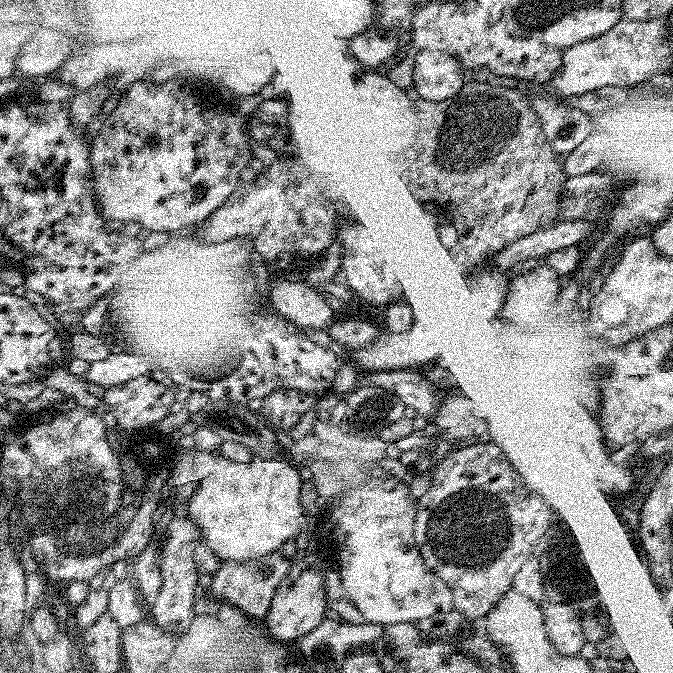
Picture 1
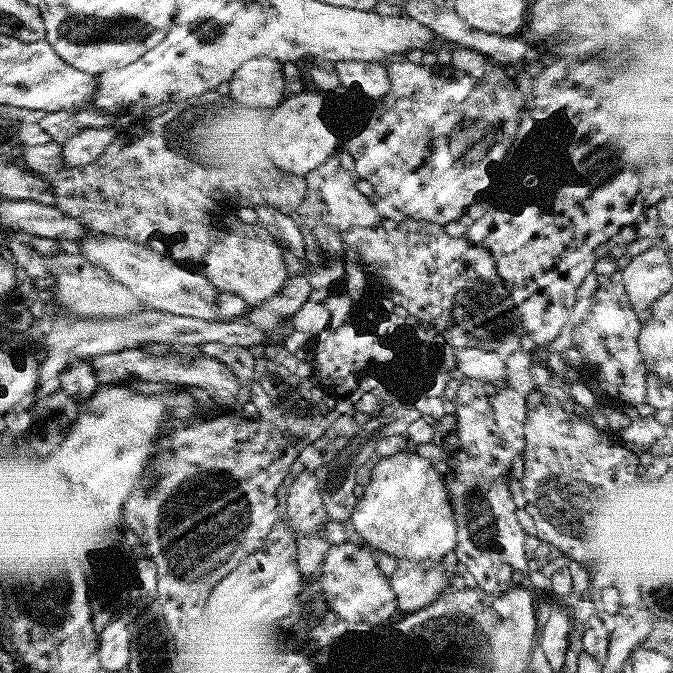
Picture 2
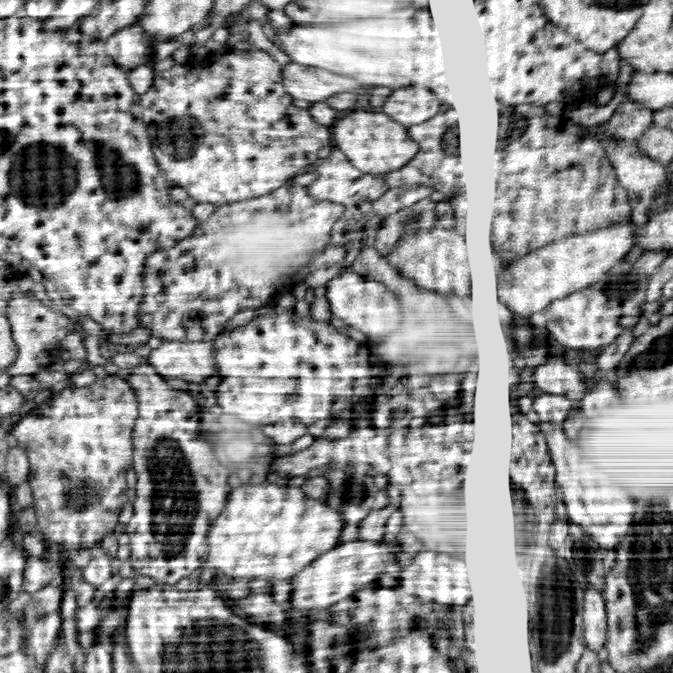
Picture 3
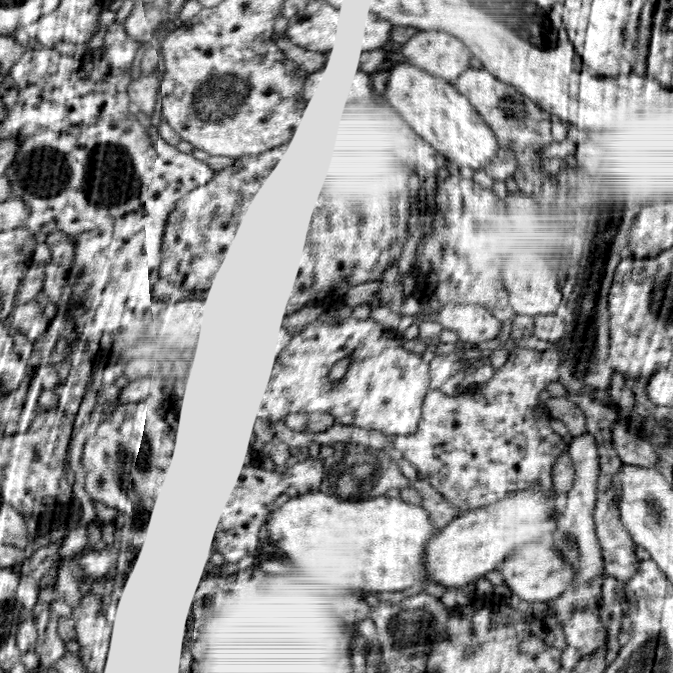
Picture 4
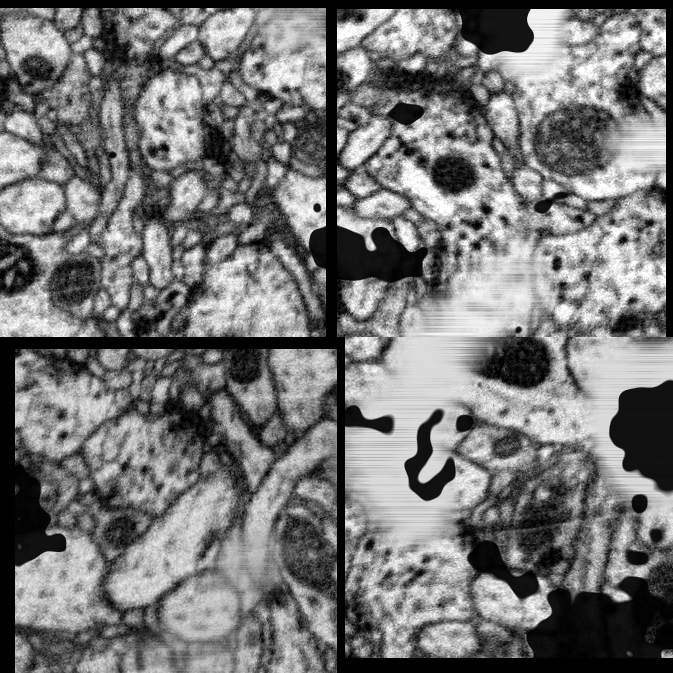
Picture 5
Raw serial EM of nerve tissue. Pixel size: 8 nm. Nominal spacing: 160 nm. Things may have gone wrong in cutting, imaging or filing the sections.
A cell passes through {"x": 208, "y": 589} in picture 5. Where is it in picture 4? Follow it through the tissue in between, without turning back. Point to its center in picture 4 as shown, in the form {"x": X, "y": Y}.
{"x": 535, "y": 572}

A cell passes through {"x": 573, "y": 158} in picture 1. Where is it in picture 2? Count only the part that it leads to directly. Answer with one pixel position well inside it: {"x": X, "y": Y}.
{"x": 44, "y": 158}

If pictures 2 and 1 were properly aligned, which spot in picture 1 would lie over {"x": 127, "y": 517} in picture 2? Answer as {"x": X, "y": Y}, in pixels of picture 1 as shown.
{"x": 546, "y": 514}

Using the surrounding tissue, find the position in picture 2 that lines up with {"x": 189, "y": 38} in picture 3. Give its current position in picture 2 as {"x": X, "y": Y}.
{"x": 463, "y": 40}

